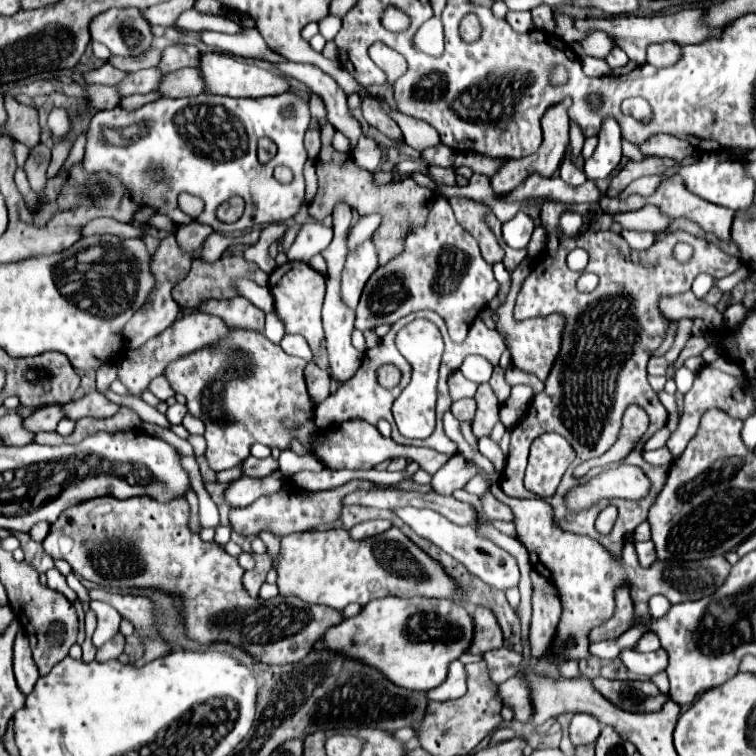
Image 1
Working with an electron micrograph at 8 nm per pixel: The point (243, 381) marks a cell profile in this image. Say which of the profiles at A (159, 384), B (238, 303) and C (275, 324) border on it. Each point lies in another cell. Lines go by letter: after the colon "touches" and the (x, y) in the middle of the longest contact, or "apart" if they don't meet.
A: touches (168, 383)
B: touches (248, 328)
C: touches (268, 339)

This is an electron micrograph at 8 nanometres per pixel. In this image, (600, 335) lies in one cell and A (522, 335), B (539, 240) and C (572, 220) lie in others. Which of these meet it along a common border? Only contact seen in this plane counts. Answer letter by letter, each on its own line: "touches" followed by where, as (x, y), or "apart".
A: touches (540, 316)
B: touches (547, 239)
C: touches (561, 228)

